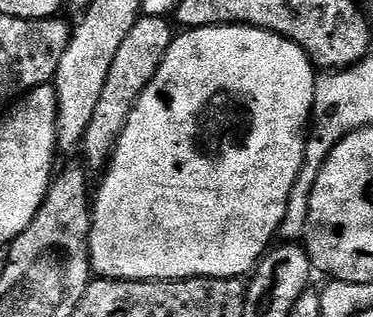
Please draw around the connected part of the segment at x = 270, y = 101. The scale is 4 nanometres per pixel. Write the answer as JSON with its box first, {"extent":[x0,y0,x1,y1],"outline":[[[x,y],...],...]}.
{"extent":[88,24,317,282],"outline":[[[233,24],[231,26],[203,26],[197,30],[185,29],[173,37],[170,48],[154,76],[150,80],[148,87],[142,92],[142,96],[132,105],[130,116],[126,120],[126,128],[120,134],[120,139],[116,145],[116,150],[112,153],[112,161],[108,163],[103,171],[104,179],[100,182],[100,187],[95,187],[92,204],[92,227],[88,237],[88,258],[92,262],[93,275],[102,278],[118,278],[121,282],[180,282],[184,278],[244,278],[249,273],[248,254],[260,256],[273,245],[274,239],[279,235],[280,225],[286,216],[286,208],[290,200],[290,192],[294,188],[294,180],[298,180],[298,172],[301,171],[304,163],[305,144],[307,142],[307,132],[310,128],[312,108],[314,102],[314,92],[316,91],[317,73],[315,66],[308,58],[308,54],[298,44],[294,44],[281,34],[274,34],[269,30],[259,30],[257,26],[242,26]]]}

